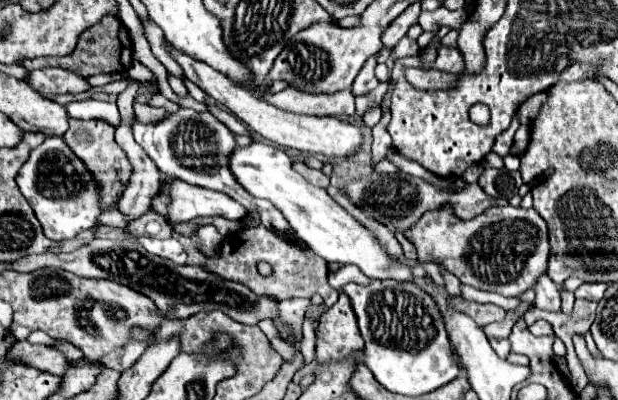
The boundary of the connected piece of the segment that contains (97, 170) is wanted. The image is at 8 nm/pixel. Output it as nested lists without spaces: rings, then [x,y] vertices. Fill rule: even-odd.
[[[70,118],[70,128],[64,134],[64,140],[74,150],[74,154],[80,160],[84,160],[84,164],[90,166],[90,170],[92,170],[92,174],[96,174],[96,178],[100,178],[100,188],[104,190],[104,206],[106,208],[114,202],[116,196],[120,196],[124,192],[124,188],[128,184],[128,174],[132,172],[124,150],[120,150],[120,146],[114,140],[114,132],[116,132],[116,128],[102,120]]]

